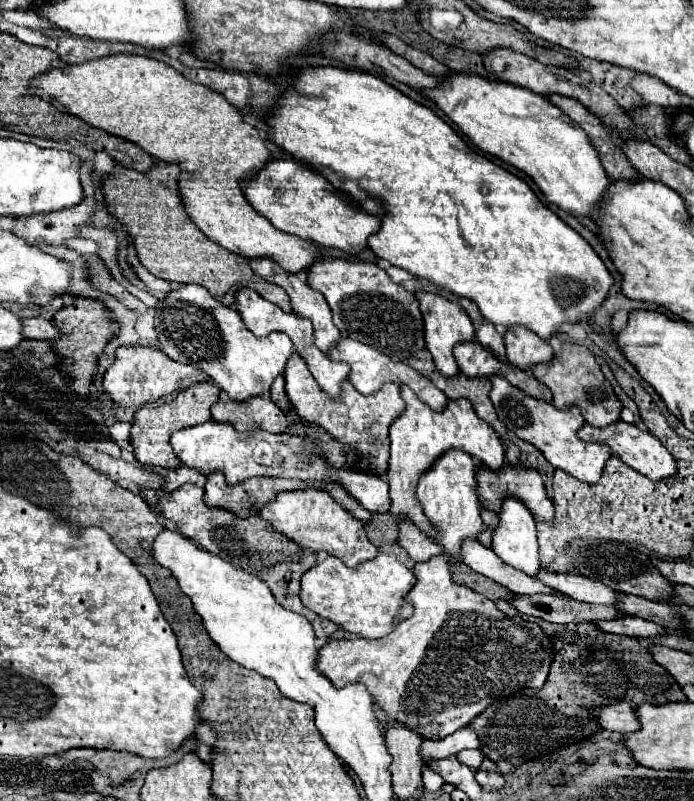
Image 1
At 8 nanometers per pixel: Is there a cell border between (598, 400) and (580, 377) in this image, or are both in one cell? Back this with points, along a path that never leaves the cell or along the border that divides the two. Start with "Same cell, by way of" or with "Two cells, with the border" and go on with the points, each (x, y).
Same cell, by way of (589, 389)

